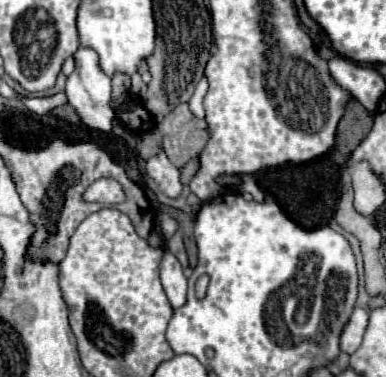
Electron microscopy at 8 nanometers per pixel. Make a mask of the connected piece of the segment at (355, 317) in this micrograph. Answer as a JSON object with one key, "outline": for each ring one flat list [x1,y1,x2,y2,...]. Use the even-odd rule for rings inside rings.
{"outline":[[356,308,350,316,350,322,348,326,344,328,342,332,342,338,340,338,340,348,348,354,354,354,362,340,364,340,364,332,368,328,368,318,370,318,370,312,364,310,364,308]]}

